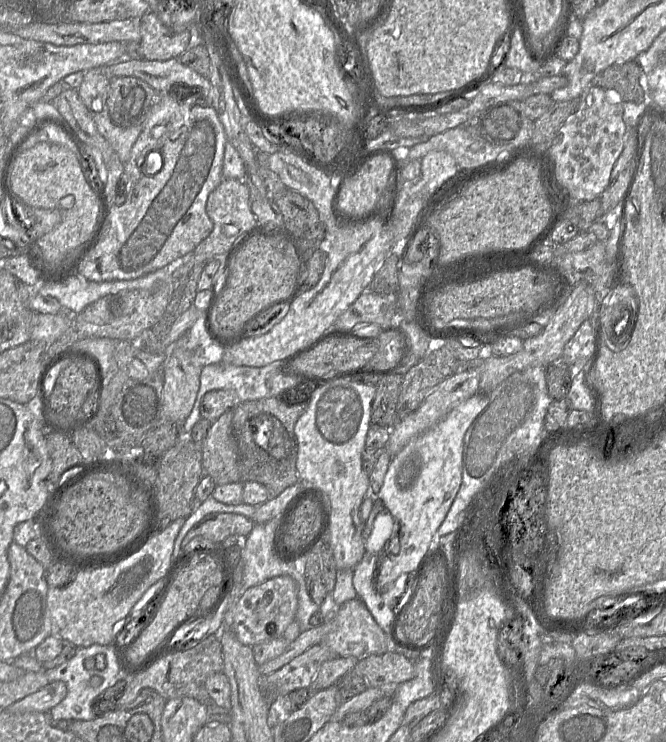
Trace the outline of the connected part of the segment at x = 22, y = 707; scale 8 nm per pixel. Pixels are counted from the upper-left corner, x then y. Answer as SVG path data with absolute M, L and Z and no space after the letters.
M62 681L48 683L35 693L12 704L9 709L12 712L41 712L48 713L59 704L67 694L67 686Z

